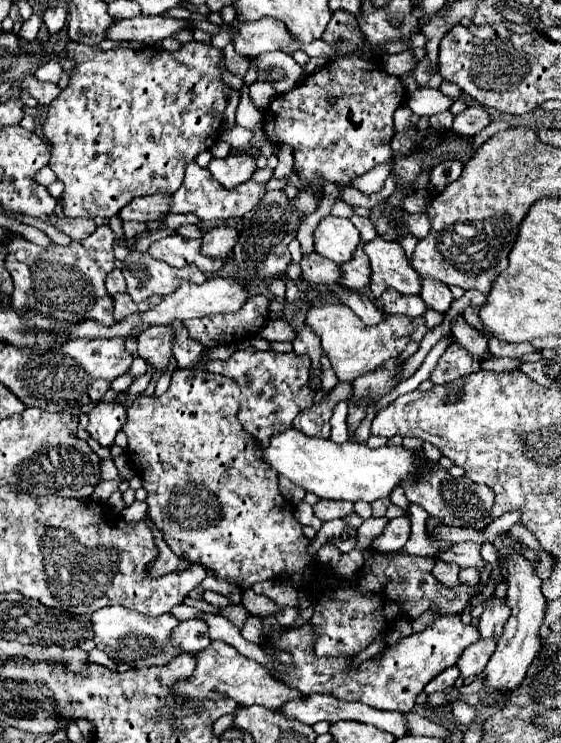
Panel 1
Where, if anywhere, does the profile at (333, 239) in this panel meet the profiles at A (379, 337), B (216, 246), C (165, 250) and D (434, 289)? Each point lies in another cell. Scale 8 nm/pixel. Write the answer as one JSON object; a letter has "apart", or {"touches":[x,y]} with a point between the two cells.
{"A":"apart","B":"apart","C":"apart","D":"apart"}

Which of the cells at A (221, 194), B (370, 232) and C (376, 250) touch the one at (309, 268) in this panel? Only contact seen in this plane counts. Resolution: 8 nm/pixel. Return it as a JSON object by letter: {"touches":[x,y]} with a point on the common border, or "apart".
{"A":"apart","B":"apart","C":"apart"}

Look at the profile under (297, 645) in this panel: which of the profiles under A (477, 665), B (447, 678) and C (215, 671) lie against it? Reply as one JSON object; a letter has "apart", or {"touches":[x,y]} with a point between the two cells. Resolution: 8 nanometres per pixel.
{"A":{"touches":[464,649]},"B":{"touches":[436,675]},"C":{"touches":[283,683]}}

